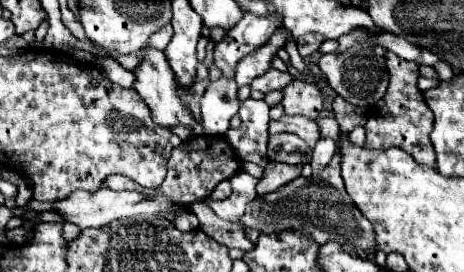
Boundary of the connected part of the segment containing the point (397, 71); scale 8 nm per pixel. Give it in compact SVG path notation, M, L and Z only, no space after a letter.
M391 52L385 54L385 64L387 64L387 72L389 72L389 88L387 88L387 94L383 96L383 100L377 102L375 112L369 112L369 116L367 116L365 146L381 148L381 150L399 146L399 148L407 150L417 162L435 166L435 150L429 140L429 134L433 128L433 114L431 114L429 106L425 104L423 92L417 88L419 66L413 62L407 62Z

